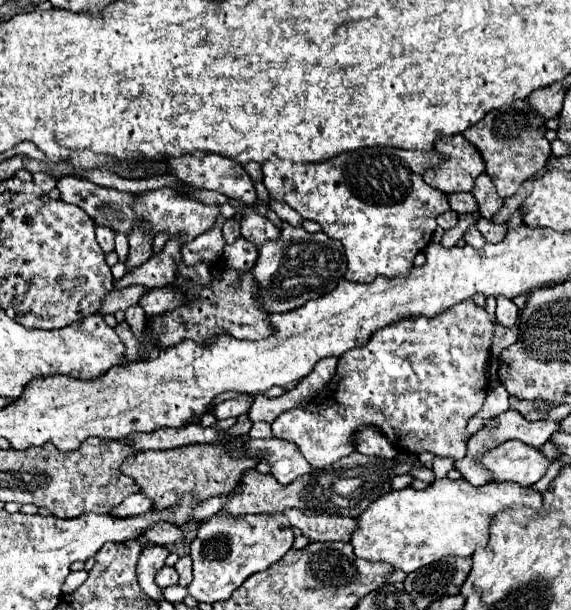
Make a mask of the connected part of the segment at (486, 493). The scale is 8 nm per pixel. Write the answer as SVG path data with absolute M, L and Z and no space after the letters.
M445 476L425 490L409 486L371 502L357 518L357 530L351 534L351 544L357 558L389 562L397 570L411 574L445 556L471 556L477 548L483 548L489 542L491 518L513 504L541 508L543 498L519 484L489 482L475 488L463 478L449 480Z

